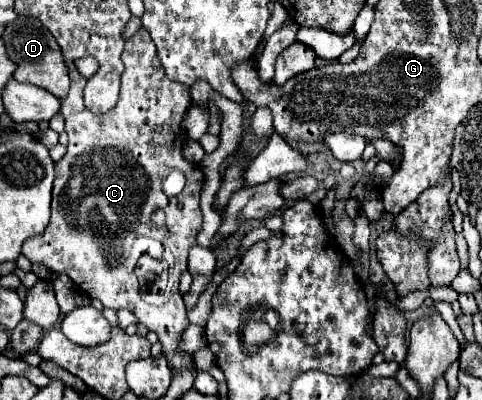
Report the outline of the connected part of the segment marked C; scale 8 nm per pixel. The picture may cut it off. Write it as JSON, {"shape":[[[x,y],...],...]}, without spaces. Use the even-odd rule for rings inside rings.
{"shape":[[[140,27],[128,41],[126,41],[126,47],[124,47],[124,53],[122,53],[122,61],[124,61],[124,73],[122,73],[122,85],[120,85],[120,99],[118,103],[104,115],[94,115],[90,109],[86,109],[84,101],[82,101],[82,91],[84,91],[84,85],[86,85],[86,77],[80,75],[76,69],[70,71],[70,93],[66,99],[62,99],[62,117],[66,121],[66,133],[70,137],[70,143],[68,143],[68,151],[66,155],[56,163],[56,179],[54,179],[54,191],[52,191],[52,217],[50,217],[50,225],[46,227],[46,231],[38,237],[32,237],[32,241],[28,239],[22,247],[22,255],[30,261],[30,263],[42,263],[46,265],[48,269],[52,269],[54,273],[64,273],[68,275],[76,287],[80,287],[90,299],[100,299],[104,307],[110,307],[110,309],[128,309],[136,315],[138,323],[144,325],[148,331],[156,333],[158,335],[158,341],[162,343],[162,355],[166,357],[168,361],[168,367],[172,369],[172,373],[186,373],[190,371],[192,375],[196,375],[196,365],[194,365],[194,355],[192,353],[184,353],[180,351],[180,341],[182,341],[182,333],[186,331],[186,327],[190,325],[188,317],[186,317],[186,307],[184,303],[170,303],[170,301],[162,301],[162,289],[164,289],[164,281],[168,279],[178,279],[182,271],[186,271],[186,265],[188,265],[188,251],[192,247],[196,247],[196,235],[202,227],[202,211],[200,211],[200,193],[202,193],[202,187],[204,187],[204,173],[198,165],[192,165],[188,161],[184,161],[182,157],[182,127],[180,127],[180,121],[184,119],[186,111],[188,111],[188,105],[192,103],[190,99],[190,89],[186,85],[180,85],[176,81],[170,81],[164,71],[162,71],[162,65],[156,57],[156,47],[152,45],[152,39],[148,37],[148,33],[144,31],[144,27]],[[170,169],[180,169],[184,175],[186,175],[186,185],[182,189],[180,195],[176,197],[168,197],[164,191],[162,191],[162,181],[166,177],[166,173],[170,173]],[[154,209],[164,209],[166,211],[166,227],[158,229],[150,223],[150,215]]]}

